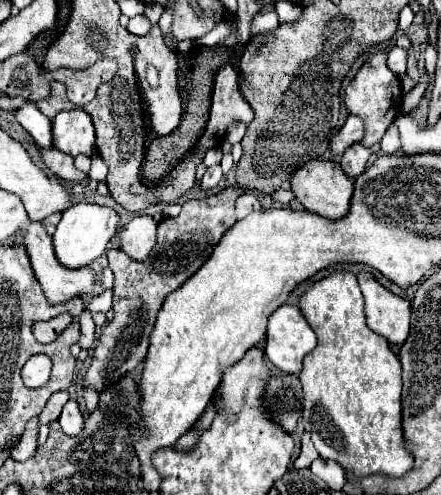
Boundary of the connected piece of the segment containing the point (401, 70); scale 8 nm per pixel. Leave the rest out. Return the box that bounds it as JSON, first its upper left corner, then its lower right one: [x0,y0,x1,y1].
[387,47,407,77]

